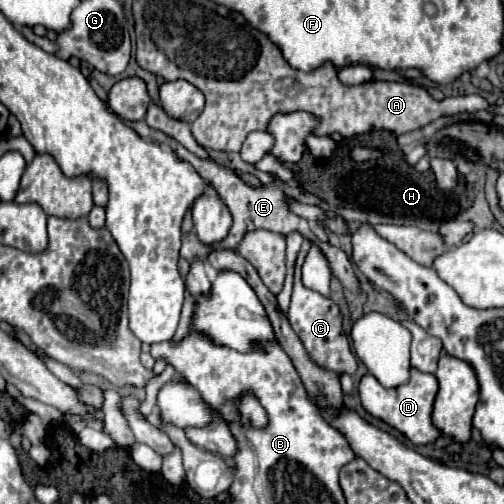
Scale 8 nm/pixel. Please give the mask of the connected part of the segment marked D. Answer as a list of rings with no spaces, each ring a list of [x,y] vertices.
[[[412,369],[410,381],[400,385],[400,387],[394,387],[394,389],[386,389],[372,375],[364,375],[358,391],[360,391],[362,405],[370,415],[382,419],[384,423],[388,423],[390,427],[400,431],[414,445],[434,443],[442,435],[436,429],[436,425],[432,423],[432,407],[434,407],[434,399],[436,399],[436,393],[438,393],[438,379],[434,375],[418,373],[418,369]]]

